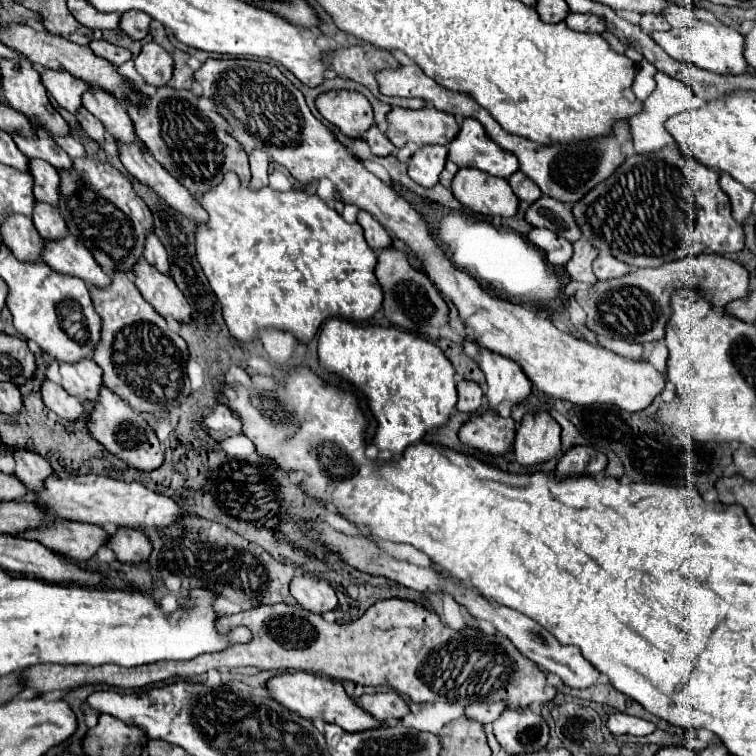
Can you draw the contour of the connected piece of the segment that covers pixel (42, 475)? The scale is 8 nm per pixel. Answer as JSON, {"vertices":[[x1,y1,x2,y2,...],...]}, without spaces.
{"vertices":[[16,451,14,459,16,459,16,477,28,487,28,491,32,493,44,491,44,481,54,475,54,469,48,465,48,461,44,461,44,457,36,453,24,451]]}

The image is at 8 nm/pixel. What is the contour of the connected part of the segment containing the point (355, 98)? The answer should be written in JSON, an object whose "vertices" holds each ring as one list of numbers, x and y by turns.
{"vertices":[[328,91,316,99,318,113,348,137,362,137,374,123,372,105,358,91]]}

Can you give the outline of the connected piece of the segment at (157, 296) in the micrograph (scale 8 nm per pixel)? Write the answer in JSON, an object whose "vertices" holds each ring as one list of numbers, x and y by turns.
{"vertices":[[140,259,140,265,134,269,134,283,140,289,142,297,162,315,172,317,178,323,190,323,190,305,186,297,176,289,176,283,172,277,162,275,158,269,148,265,144,259]]}

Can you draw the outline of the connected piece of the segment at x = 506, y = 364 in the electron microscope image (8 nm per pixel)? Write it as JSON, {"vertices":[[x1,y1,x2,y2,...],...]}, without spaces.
{"vertices":[[482,349,478,365,488,381,488,409,496,411,502,401,508,401,510,405,520,405,524,399,530,397,532,383,528,381,520,365,512,359]]}

